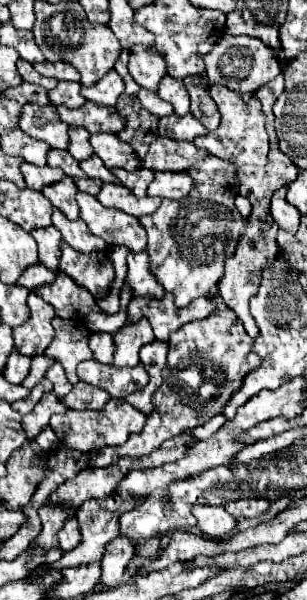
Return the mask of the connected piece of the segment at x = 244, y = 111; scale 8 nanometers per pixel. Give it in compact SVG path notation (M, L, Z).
M210 85L210 97L218 105L222 119L216 131L196 137L194 145L198 149L206 149L210 155L216 155L236 167L240 165L264 167L268 155L268 133L264 129L264 113L260 109L260 101L256 99L256 95L240 95L236 91L228 91L226 87Z

